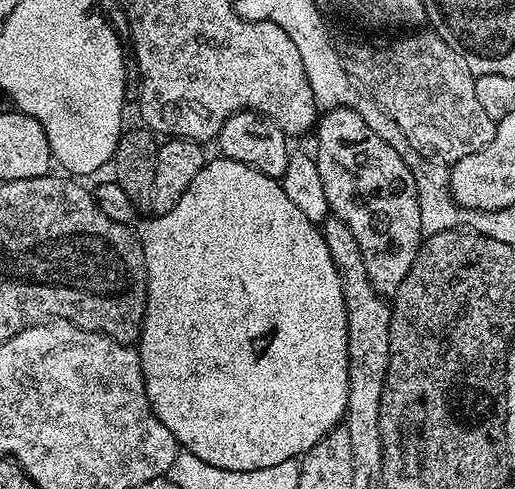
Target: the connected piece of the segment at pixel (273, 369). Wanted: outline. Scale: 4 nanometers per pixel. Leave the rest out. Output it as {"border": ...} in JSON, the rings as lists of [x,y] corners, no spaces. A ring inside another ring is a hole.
{"border":[[[220,156],[210,157],[205,167],[191,180],[189,190],[179,196],[171,212],[150,217],[150,222],[139,230],[141,247],[145,253],[145,319],[141,325],[139,353],[145,381],[147,400],[155,416],[175,436],[182,451],[207,460],[215,468],[251,472],[272,468],[283,460],[300,459],[302,454],[331,430],[338,429],[344,419],[349,395],[349,357],[347,356],[347,308],[343,304],[343,288],[339,272],[327,252],[325,235],[318,223],[307,220],[287,196],[280,181],[259,172],[248,162],[236,162]]]}

